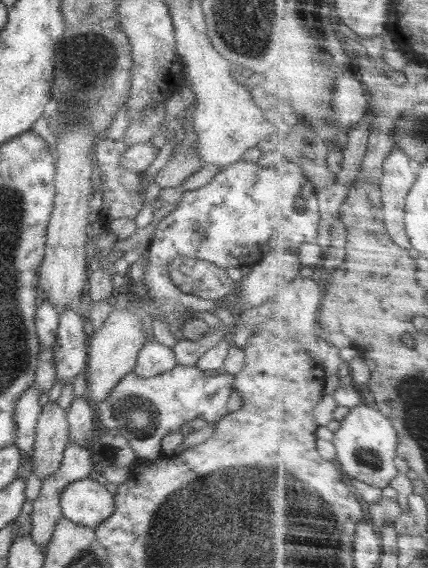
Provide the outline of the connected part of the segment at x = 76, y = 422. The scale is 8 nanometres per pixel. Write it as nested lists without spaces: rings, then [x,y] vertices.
[[[84,397],[75,398],[67,409],[71,442],[81,447],[89,447],[95,439],[93,434],[93,408]]]

